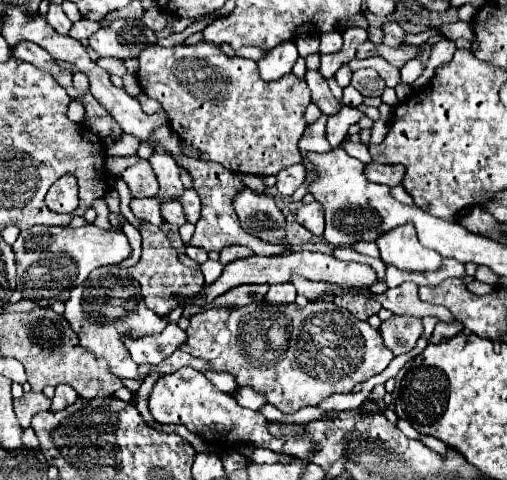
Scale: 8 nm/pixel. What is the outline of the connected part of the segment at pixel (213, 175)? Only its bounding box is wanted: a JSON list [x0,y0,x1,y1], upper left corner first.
[183,158,287,256]

